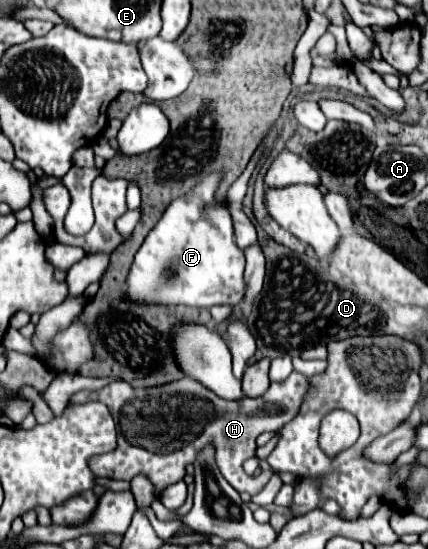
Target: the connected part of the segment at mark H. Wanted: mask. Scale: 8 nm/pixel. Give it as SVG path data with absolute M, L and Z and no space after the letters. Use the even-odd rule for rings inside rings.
M292 371L288 379L270 385L270 389L256 399L244 397L240 401L224 401L202 383L184 377L174 383L156 387L156 389L134 389L126 381L112 381L98 391L78 391L70 403L88 403L88 401L102 401L108 405L116 427L118 427L118 447L100 457L92 457L90 465L98 477L108 479L124 479L130 481L136 473L146 473L152 483L162 491L166 485L184 479L186 465L194 461L198 449L202 449L200 437L206 433L204 441L216 445L216 457L224 479L238 491L248 491L256 495L268 483L273 475L271 471L263 471L259 475L246 475L242 469L244 461L256 455L256 437L266 431L278 431L288 421L292 421L304 397L310 389L310 379L298 371ZM160 411L166 415L160 419ZM192 423L192 425L180 425ZM150 449L150 453L144 453Z

